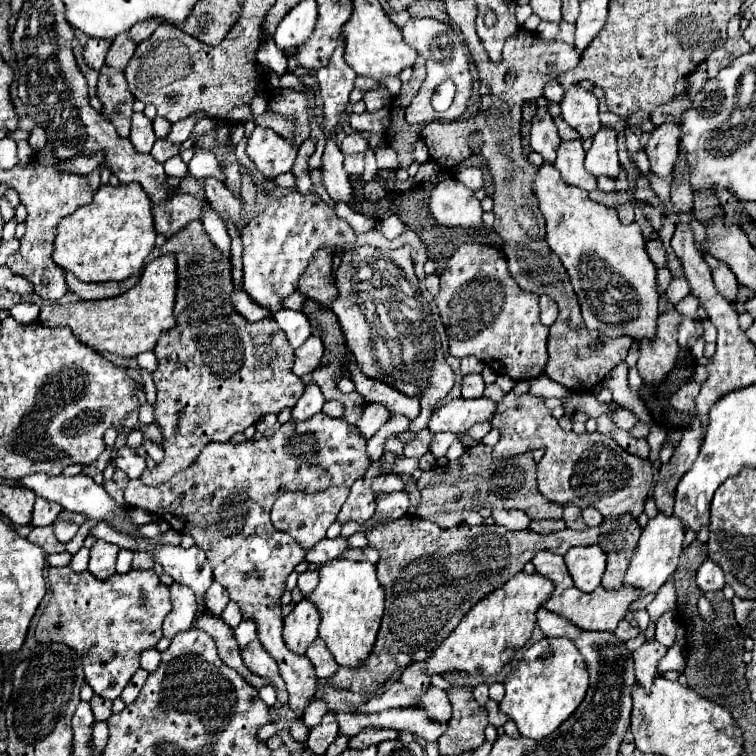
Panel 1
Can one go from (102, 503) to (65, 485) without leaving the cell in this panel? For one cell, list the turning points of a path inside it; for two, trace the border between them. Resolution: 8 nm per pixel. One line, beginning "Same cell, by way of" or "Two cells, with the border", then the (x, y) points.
Same cell, by way of (82, 497)

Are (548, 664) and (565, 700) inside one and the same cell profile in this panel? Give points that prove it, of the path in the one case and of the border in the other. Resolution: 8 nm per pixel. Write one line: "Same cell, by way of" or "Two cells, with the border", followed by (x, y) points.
Same cell, by way of (553, 681)

